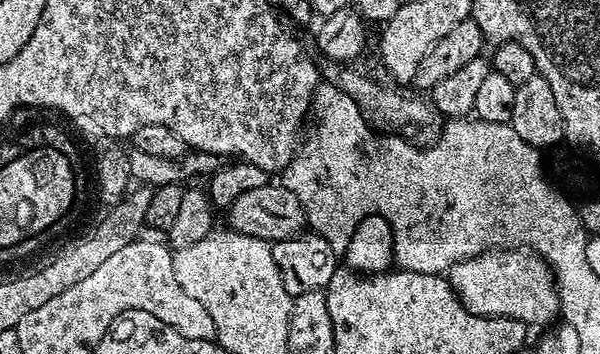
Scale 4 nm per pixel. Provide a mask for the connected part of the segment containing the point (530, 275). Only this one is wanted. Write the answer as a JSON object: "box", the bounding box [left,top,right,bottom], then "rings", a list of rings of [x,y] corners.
{"box":[448,249,560,329],"rings":[[[495,249],[466,258],[449,267],[448,280],[464,309],[477,315],[515,319],[530,329],[545,328],[560,315],[554,272],[541,255],[529,249]]]}

